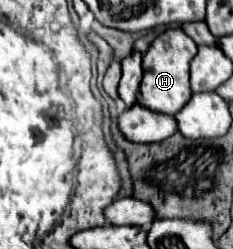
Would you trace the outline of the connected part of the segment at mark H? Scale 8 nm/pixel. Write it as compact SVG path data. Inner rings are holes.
M180 28L174 30L166 30L162 32L148 48L148 52L144 54L144 78L140 82L140 92L138 92L138 104L146 106L152 112L160 112L160 114L168 114L168 116L176 116L182 106L190 100L192 92L188 86L188 64L194 58L198 46L192 38L188 38L188 34Z

